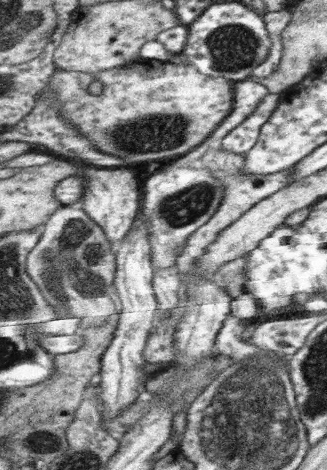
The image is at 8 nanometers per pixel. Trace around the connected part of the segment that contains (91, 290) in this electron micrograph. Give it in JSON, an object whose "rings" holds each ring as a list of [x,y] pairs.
{"rings":[[[77,202],[73,206],[61,206],[45,222],[41,242],[29,252],[29,278],[37,282],[49,304],[57,308],[59,318],[79,318],[79,334],[85,334],[89,328],[107,326],[113,316],[121,312],[119,290],[115,284],[119,252],[113,252],[111,244],[105,228],[85,212],[83,202]]]}

